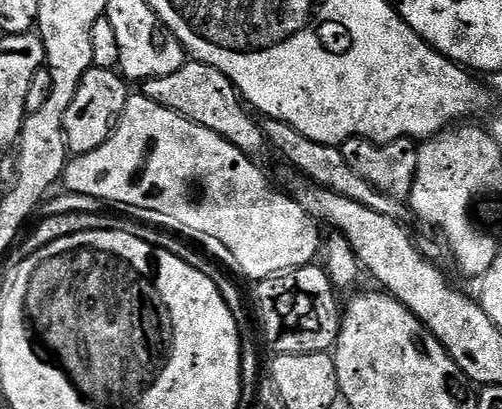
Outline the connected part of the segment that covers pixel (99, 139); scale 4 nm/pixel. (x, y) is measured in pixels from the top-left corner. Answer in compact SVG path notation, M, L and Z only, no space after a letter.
M89 68L75 90L75 99L65 115L65 147L73 156L82 156L107 142L121 121L131 95L130 85L120 71L112 68Z

